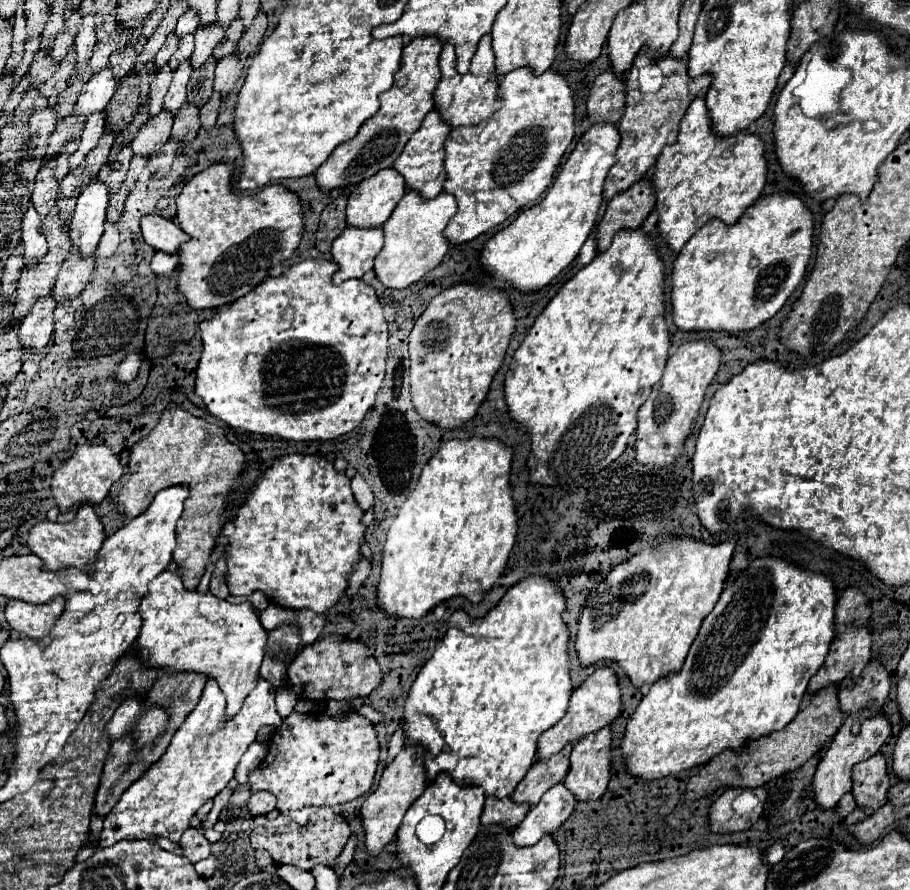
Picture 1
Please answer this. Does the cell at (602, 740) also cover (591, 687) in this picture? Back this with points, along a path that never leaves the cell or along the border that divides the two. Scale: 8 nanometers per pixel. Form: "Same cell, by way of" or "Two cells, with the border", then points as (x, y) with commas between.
Two cells, with the border (573, 745), (580, 738), (586, 736), (586, 734), (597, 732), (600, 728), (611, 725)

